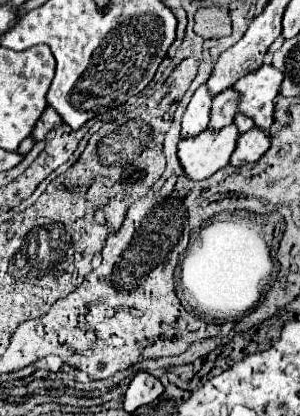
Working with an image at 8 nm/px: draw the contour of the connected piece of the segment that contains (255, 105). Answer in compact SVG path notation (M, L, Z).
M262 64L258 70L242 76L234 84L234 90L242 94L238 112L250 116L258 128L268 130L274 122L274 98L280 92L280 84L282 72L270 64Z

